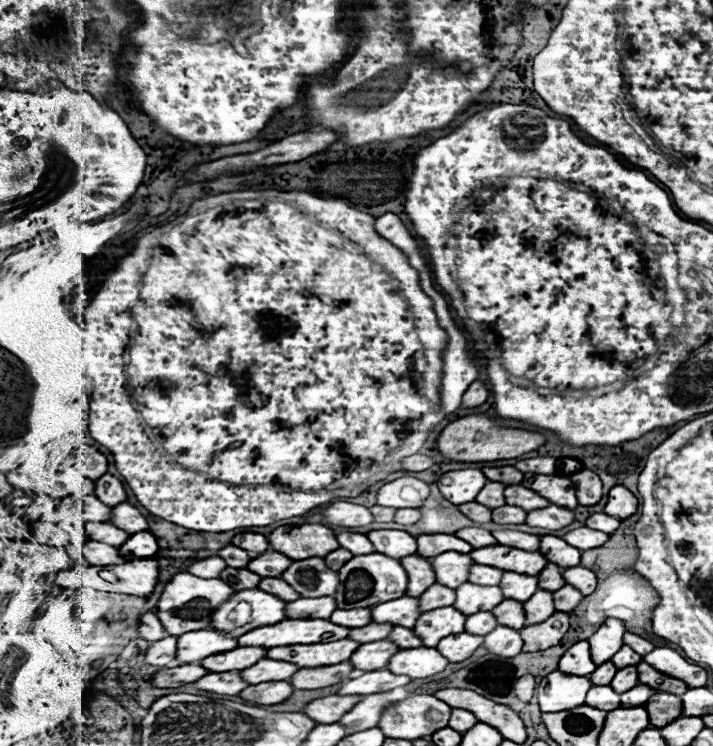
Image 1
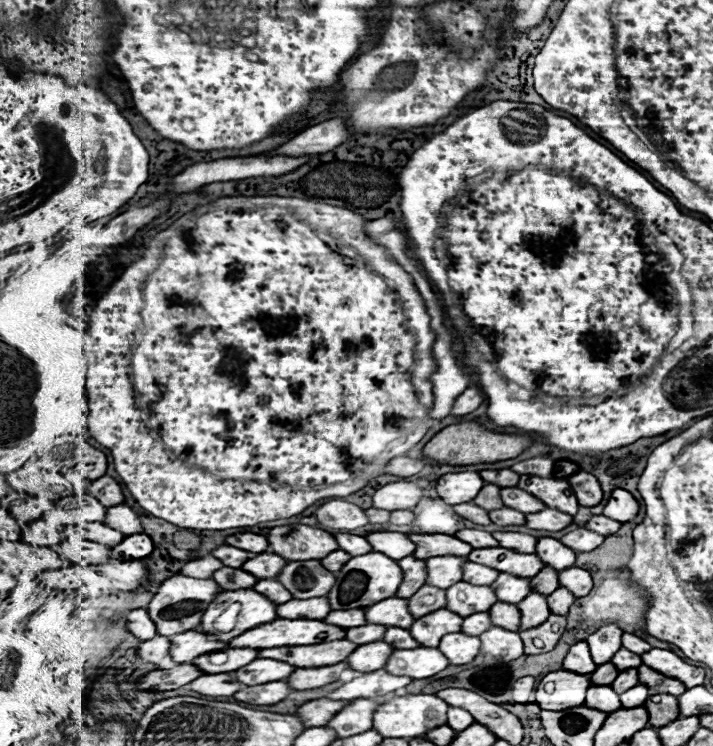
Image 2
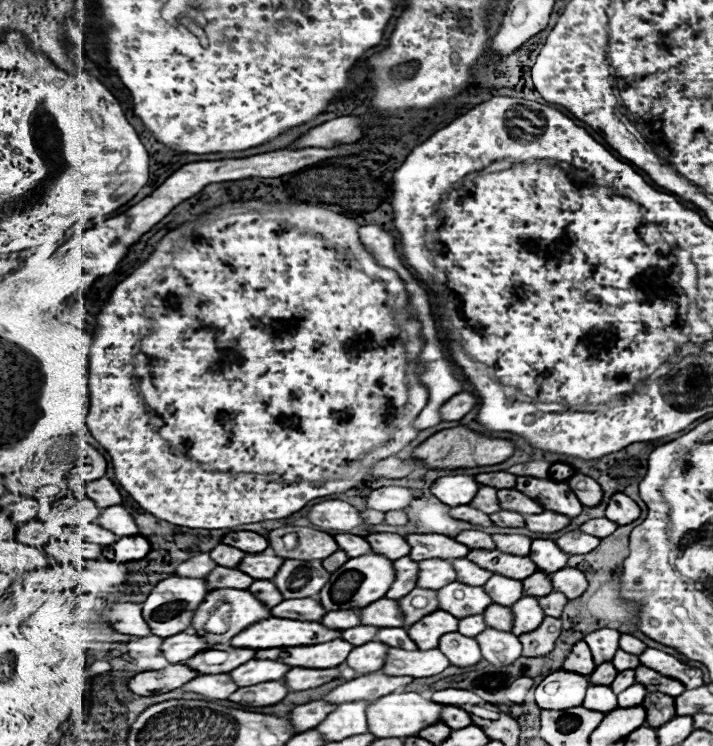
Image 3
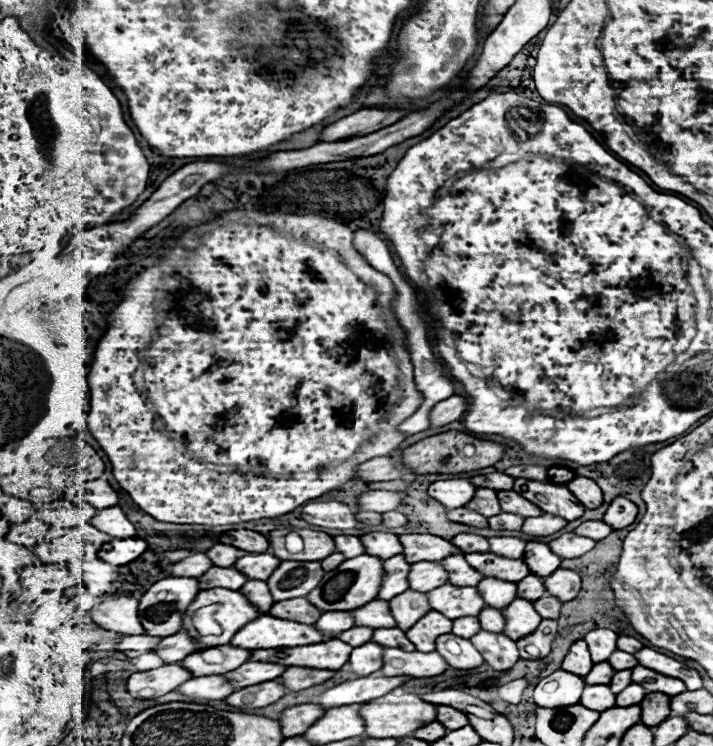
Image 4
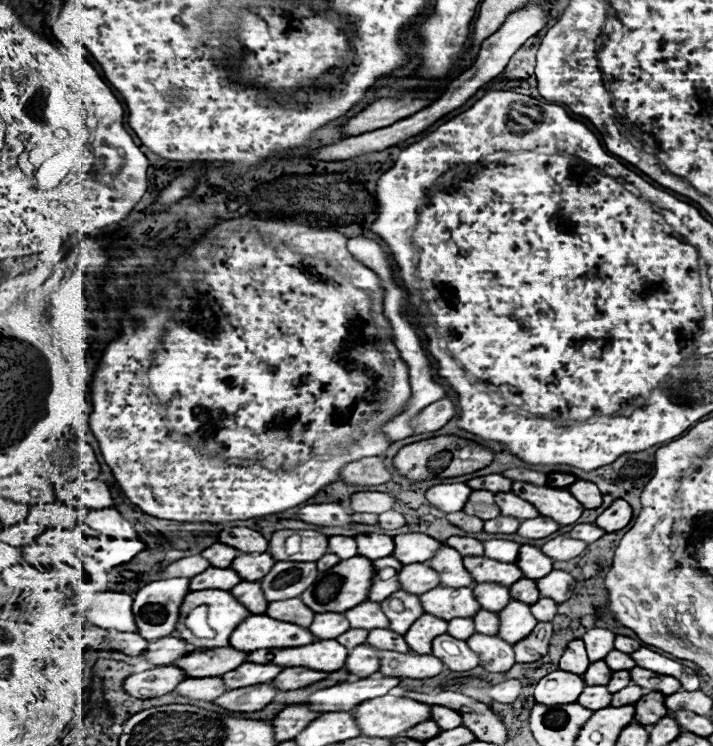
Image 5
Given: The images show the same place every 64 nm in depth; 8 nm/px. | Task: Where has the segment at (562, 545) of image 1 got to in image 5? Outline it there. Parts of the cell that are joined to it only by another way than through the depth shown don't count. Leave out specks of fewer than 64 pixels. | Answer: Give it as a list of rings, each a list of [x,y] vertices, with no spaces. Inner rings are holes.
[[[528,544],[520,548],[516,564],[520,566],[526,578],[534,578],[534,580],[554,570],[554,560],[550,556],[544,556],[544,552],[540,552],[538,546],[528,546]]]

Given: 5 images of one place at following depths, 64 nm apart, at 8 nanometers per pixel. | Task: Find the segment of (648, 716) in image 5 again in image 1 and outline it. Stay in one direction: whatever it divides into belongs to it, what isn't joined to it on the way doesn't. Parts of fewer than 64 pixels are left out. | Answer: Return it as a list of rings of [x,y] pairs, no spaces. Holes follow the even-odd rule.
[[[666,692],[654,694],[644,704],[644,708],[648,710],[650,724],[656,728],[662,728],[664,724],[670,724],[672,720],[676,720],[676,716],[682,716],[682,700],[674,694],[666,694]]]

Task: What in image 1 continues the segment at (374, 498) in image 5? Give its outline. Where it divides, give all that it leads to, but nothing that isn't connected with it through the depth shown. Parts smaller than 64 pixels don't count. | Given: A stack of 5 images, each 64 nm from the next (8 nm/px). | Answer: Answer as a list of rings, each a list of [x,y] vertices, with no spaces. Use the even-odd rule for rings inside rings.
[[[404,476],[388,482],[378,492],[378,504],[388,508],[420,508],[430,496],[430,486],[424,480]]]

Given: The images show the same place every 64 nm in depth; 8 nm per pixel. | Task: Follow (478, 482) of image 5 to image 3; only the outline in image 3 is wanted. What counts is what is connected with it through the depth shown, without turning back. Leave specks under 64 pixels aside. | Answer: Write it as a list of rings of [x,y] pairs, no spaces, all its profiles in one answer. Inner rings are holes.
[[[484,472],[484,474],[478,474],[476,480],[482,484],[482,486],[492,486],[492,488],[514,488],[516,484],[516,476],[510,474],[510,472]]]

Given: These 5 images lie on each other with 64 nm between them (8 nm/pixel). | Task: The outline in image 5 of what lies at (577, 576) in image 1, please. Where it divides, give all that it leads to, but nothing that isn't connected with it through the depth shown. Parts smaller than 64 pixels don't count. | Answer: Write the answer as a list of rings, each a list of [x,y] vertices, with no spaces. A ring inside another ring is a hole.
[[[552,570],[548,576],[544,576],[536,582],[538,582],[540,596],[548,596],[548,598],[556,600],[558,604],[572,598],[574,588],[576,588],[576,578],[572,578],[572,574],[568,574],[564,570]]]

